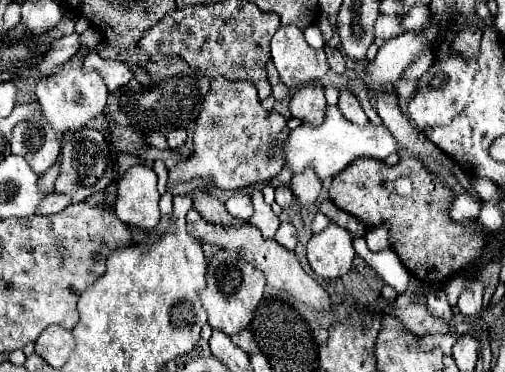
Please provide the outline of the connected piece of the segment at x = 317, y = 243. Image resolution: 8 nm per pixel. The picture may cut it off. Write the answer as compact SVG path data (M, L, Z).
M336 224L314 234L308 242L308 264L322 278L334 280L344 276L350 270L354 256L350 232Z

